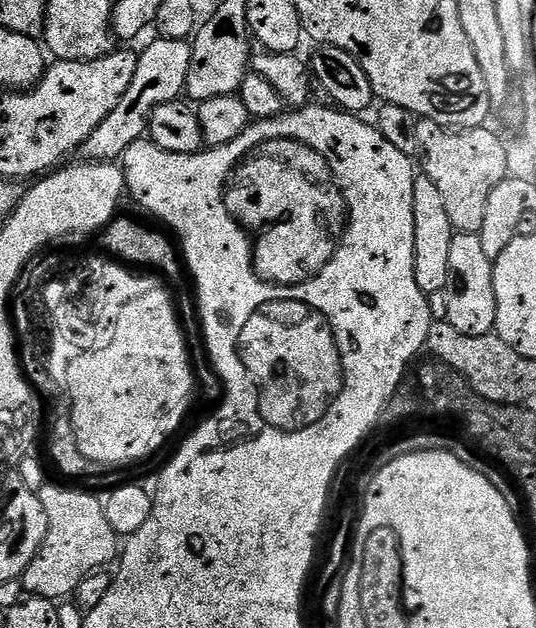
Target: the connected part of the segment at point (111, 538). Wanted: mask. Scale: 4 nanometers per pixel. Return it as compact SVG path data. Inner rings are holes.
M46 483L39 491L39 496L47 515L47 535L35 559L31 559L19 580L28 596L57 603L72 598L83 579L109 567L105 565L112 566L118 560L119 534L113 530L111 523L107 523L100 496L92 497L81 489L64 489L53 483Z

